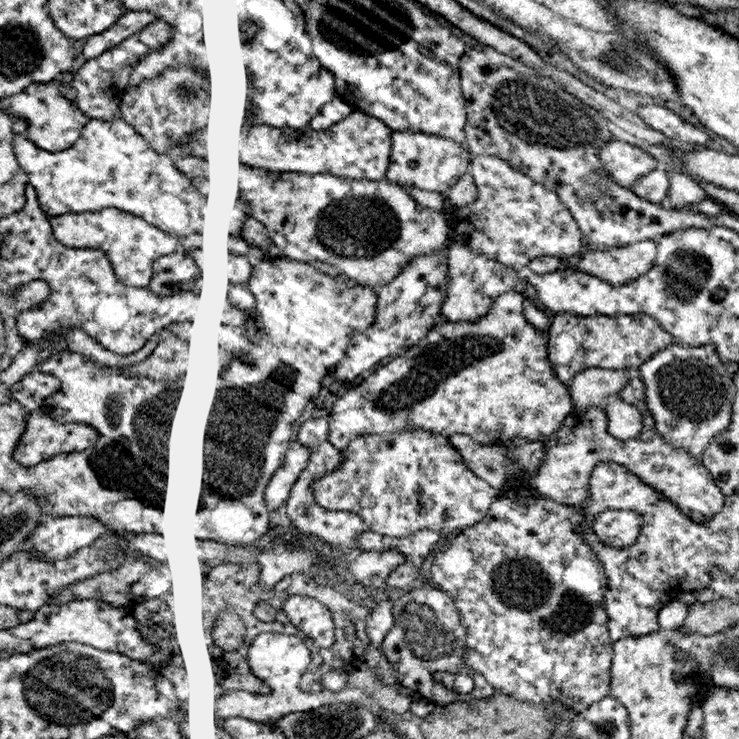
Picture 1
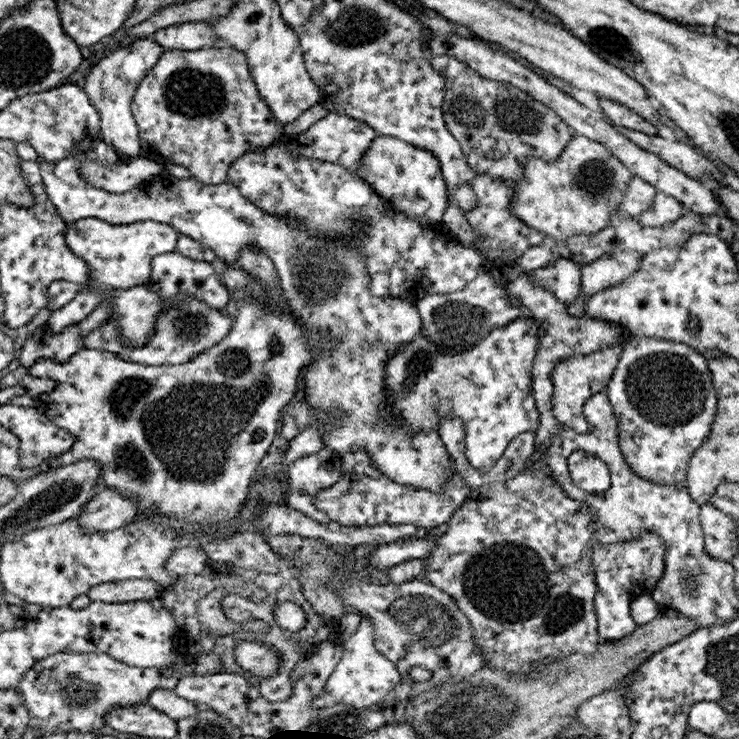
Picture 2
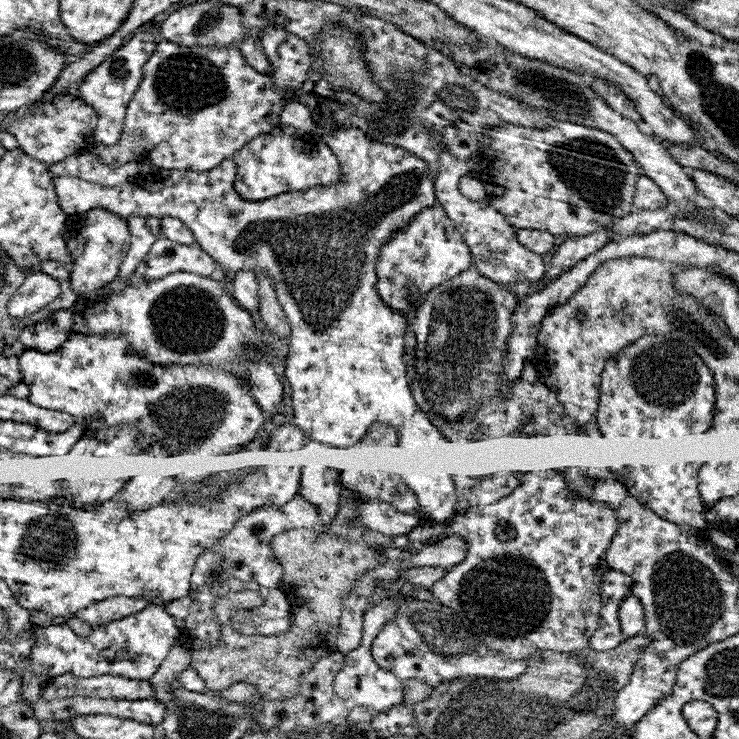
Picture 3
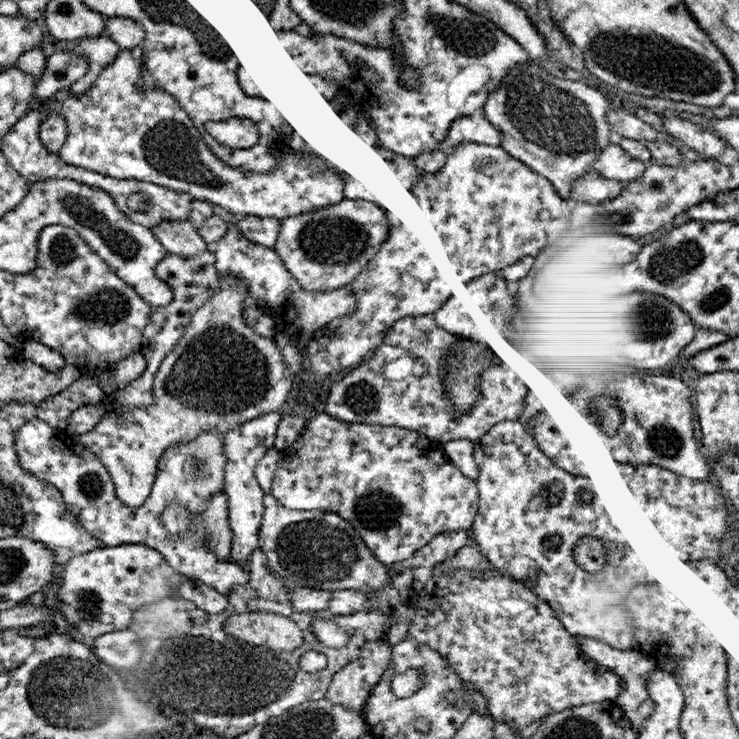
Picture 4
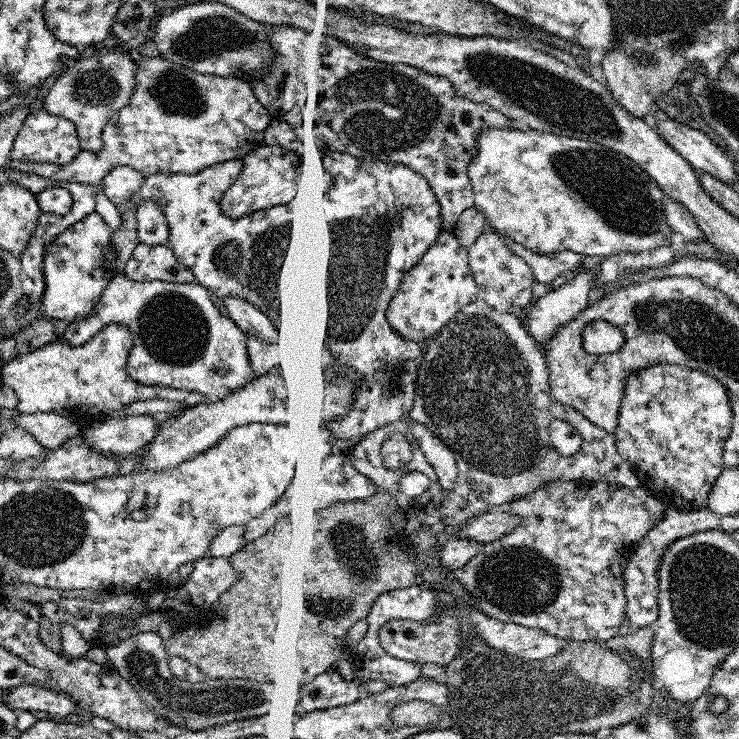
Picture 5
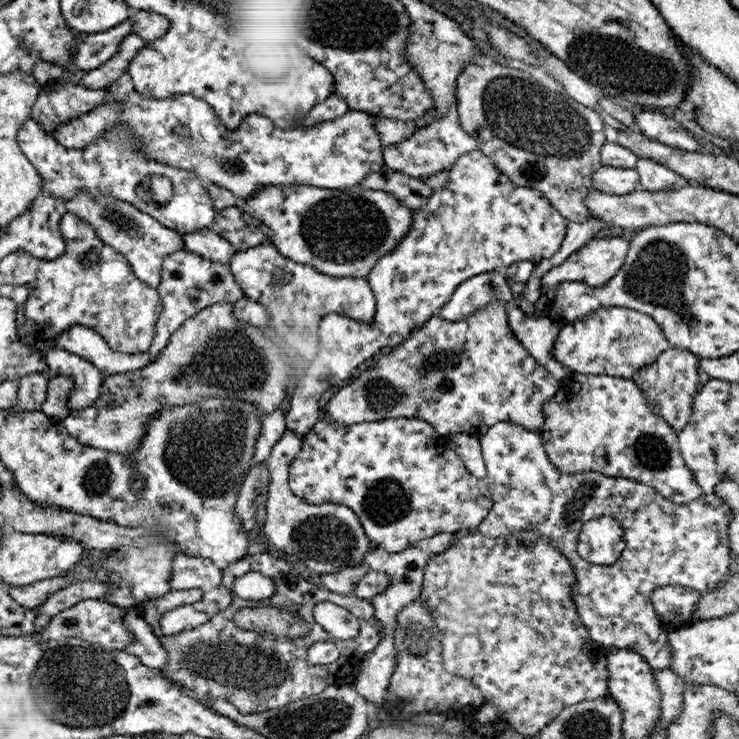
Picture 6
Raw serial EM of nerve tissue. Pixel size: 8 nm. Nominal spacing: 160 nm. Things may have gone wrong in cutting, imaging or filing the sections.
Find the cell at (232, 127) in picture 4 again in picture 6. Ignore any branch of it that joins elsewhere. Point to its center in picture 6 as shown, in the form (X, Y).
(181, 131)

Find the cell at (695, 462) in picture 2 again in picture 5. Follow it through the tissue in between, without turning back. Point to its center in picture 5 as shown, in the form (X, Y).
(677, 321)

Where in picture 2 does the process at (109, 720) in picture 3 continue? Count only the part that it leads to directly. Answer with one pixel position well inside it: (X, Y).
(144, 721)

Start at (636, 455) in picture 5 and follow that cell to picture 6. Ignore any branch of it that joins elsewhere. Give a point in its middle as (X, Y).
(669, 384)

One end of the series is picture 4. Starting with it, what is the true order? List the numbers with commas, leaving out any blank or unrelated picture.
4, 6, 1, 2, 3, 5

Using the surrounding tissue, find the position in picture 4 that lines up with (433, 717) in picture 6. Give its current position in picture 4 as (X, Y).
(422, 726)

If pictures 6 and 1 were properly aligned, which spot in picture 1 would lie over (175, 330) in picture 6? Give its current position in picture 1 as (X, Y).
(164, 330)

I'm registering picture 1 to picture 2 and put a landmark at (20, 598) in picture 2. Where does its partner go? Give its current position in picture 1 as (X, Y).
(10, 598)

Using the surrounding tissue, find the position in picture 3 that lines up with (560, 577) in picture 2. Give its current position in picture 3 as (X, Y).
(561, 591)

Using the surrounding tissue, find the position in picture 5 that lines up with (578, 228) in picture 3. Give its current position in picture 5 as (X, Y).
(596, 244)

